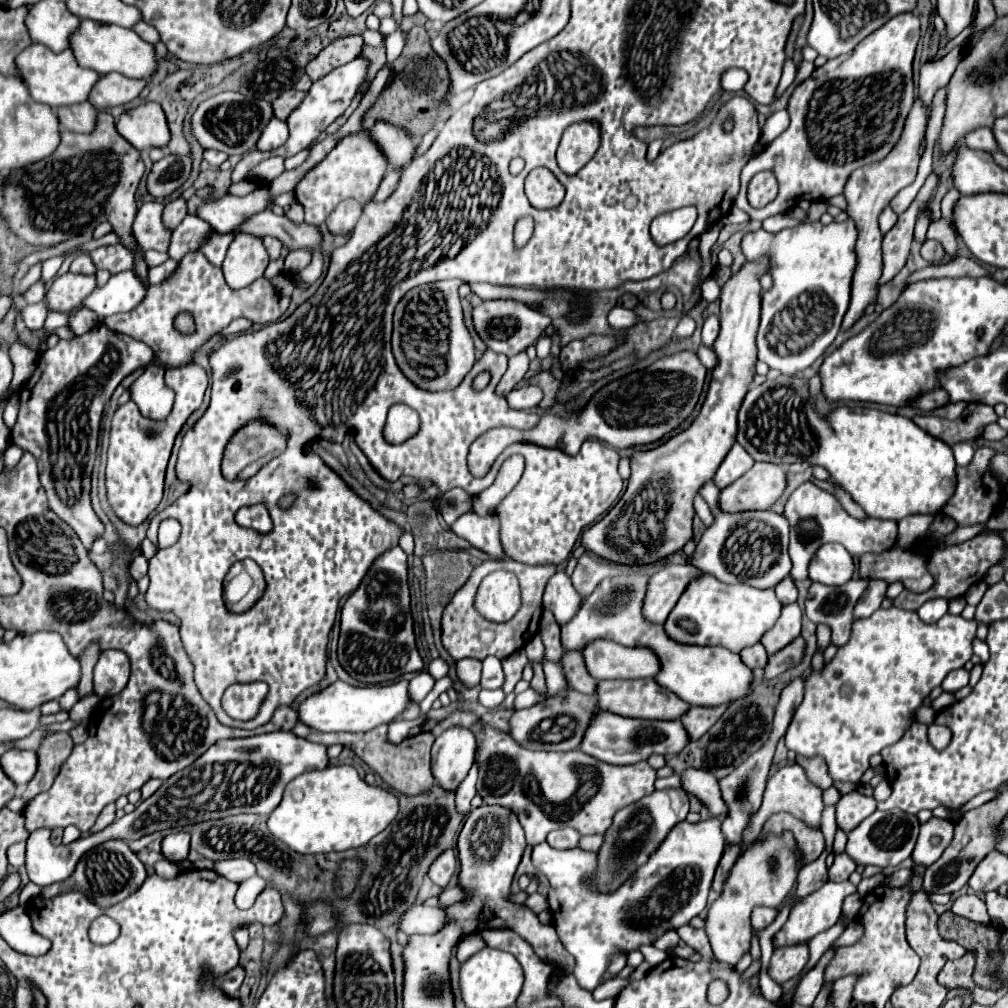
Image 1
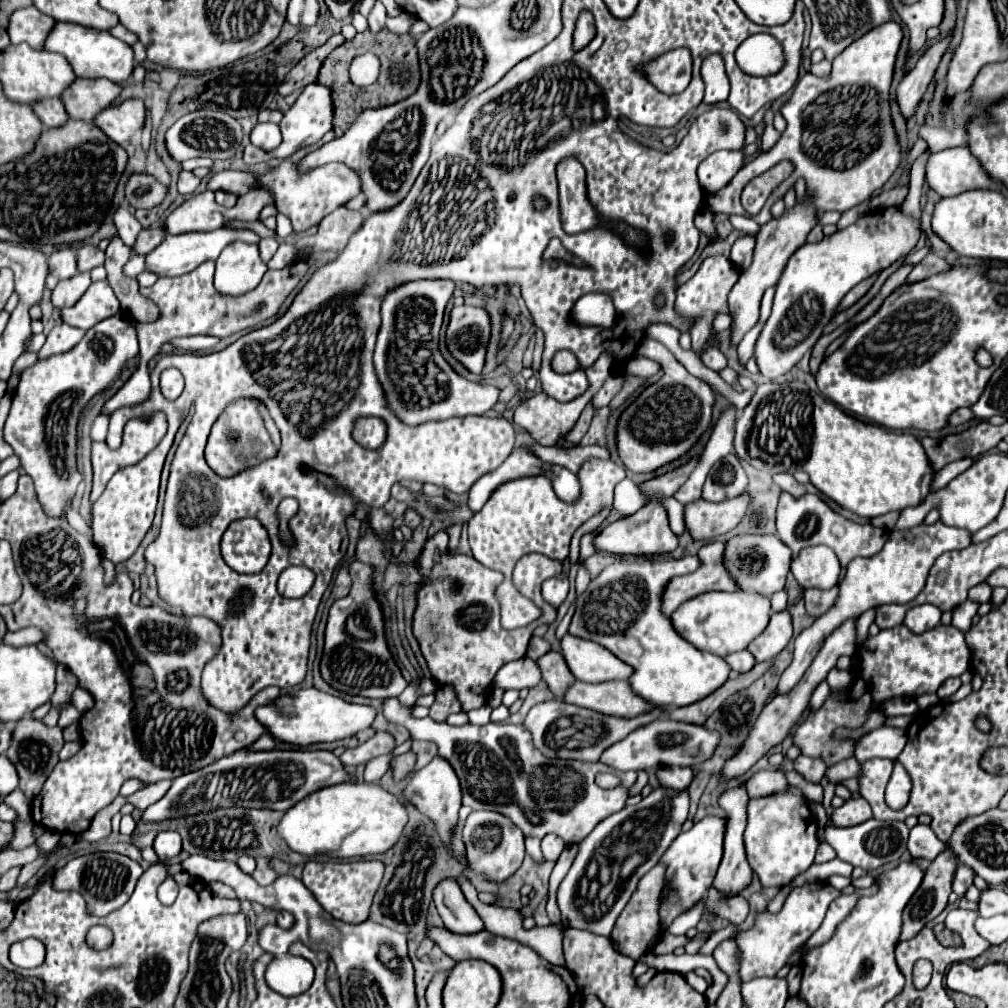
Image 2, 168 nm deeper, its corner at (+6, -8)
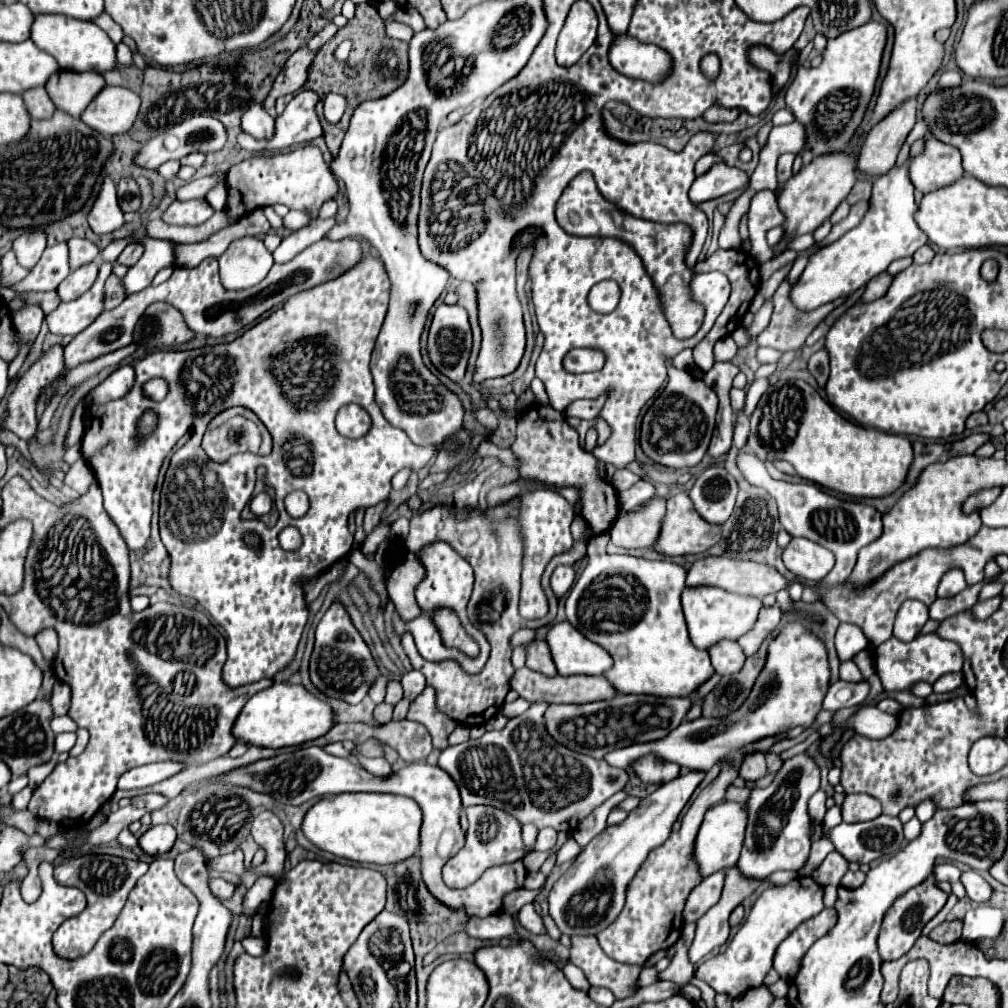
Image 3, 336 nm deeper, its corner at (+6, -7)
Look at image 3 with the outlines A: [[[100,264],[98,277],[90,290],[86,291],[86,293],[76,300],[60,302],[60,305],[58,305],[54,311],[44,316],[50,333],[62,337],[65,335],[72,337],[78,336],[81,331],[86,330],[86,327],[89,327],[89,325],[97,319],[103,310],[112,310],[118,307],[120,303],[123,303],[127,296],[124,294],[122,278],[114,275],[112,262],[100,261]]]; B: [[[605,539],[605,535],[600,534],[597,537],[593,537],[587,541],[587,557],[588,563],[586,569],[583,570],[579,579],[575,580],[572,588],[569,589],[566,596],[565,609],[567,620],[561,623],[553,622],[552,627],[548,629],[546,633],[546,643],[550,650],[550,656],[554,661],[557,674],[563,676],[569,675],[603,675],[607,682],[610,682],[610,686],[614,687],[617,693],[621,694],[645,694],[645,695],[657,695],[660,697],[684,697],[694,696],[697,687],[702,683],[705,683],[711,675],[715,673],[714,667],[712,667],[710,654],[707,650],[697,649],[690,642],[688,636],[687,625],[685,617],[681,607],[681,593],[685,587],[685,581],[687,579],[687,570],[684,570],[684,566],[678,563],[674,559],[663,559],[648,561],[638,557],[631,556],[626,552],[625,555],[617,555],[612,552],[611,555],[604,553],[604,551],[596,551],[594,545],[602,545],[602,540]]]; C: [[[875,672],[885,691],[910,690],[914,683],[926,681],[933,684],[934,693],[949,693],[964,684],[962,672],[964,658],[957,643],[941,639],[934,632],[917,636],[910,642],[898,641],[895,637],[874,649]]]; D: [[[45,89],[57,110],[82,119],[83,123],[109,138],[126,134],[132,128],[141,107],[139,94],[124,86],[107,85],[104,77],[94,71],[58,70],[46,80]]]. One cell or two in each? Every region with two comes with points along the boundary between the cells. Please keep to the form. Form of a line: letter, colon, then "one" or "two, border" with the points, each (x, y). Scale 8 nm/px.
A: two, border (112, 271), (105, 278), (103, 284), (102, 306), (104, 309)
B: two, border (566, 620), (581, 634), (597, 643), (608, 653), (612, 664), (602, 674)
C: two, border (961, 672), (946, 672), (933, 684)
D: two, border (106, 84), (91, 99), (79, 117)

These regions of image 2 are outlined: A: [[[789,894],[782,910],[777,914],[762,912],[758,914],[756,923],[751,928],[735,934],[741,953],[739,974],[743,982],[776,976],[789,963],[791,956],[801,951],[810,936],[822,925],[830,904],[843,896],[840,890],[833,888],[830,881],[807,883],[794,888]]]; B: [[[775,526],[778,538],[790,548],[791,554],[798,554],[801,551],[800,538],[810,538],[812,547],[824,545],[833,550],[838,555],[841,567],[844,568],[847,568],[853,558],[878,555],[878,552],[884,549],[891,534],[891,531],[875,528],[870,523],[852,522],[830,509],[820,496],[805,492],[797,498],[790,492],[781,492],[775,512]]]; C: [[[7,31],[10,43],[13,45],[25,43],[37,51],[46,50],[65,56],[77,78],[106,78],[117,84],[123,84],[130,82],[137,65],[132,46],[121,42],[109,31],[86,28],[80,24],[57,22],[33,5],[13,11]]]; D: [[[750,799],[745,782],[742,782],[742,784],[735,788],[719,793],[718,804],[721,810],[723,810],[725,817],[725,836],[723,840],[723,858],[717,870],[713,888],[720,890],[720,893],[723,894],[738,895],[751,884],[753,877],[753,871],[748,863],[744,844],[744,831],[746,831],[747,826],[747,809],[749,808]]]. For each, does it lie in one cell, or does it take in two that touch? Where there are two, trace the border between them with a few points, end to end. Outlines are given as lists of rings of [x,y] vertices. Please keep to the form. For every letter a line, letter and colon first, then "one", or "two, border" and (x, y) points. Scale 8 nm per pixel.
A: one
B: one
C: two, border (57, 22), (47, 35), (44, 43), (45, 49)
D: one

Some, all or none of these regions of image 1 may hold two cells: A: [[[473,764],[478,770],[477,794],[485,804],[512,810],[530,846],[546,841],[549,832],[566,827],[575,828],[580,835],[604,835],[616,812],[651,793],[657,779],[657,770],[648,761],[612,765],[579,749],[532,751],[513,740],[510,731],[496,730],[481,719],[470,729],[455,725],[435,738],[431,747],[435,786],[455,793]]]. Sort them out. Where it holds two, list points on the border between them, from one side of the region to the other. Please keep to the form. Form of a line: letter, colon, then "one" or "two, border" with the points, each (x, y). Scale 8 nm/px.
A: two, border (470, 729), (475, 739), (474, 763)

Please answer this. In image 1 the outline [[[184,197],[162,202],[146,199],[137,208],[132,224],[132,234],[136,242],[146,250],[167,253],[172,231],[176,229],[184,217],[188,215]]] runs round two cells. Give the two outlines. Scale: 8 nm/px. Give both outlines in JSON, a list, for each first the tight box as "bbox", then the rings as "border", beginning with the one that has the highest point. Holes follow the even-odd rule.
[{"bbox":[163,197,188,231],"border":[[[178,197],[176,200],[164,202],[163,221],[165,227],[174,231],[184,217],[188,215],[187,204],[184,197]]]},{"bbox":[131,199,172,253],"border":[[[146,199],[137,208],[131,231],[144,251],[167,253],[172,231],[165,227],[163,209],[164,202],[155,199]]]}]

